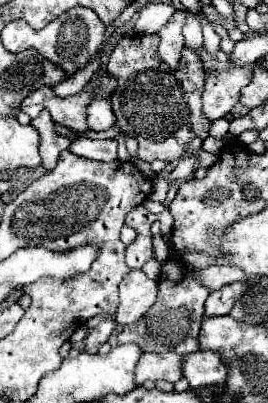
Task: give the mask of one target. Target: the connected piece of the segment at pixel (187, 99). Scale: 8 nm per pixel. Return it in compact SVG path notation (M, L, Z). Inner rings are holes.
M133 35L123 37L107 61L107 73L119 79L119 87L111 97L117 125L123 133L138 142L137 156L143 161L177 161L183 155L185 145L191 137L209 137L211 121L203 115L201 93L205 85L205 67L197 51L183 49L181 69L171 71L159 61L157 49L159 37Z

